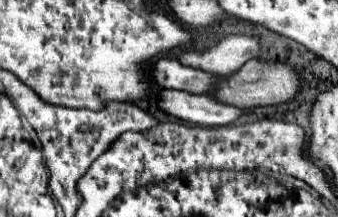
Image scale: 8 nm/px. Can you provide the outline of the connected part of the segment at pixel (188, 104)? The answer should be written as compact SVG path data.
M163 90L159 108L201 126L227 126L243 114L241 108L219 102L213 94L191 94L183 90Z

